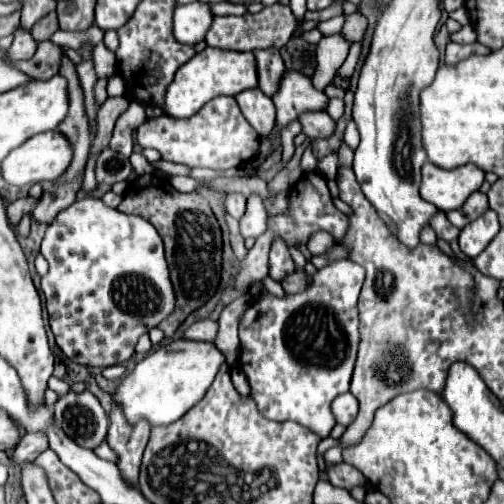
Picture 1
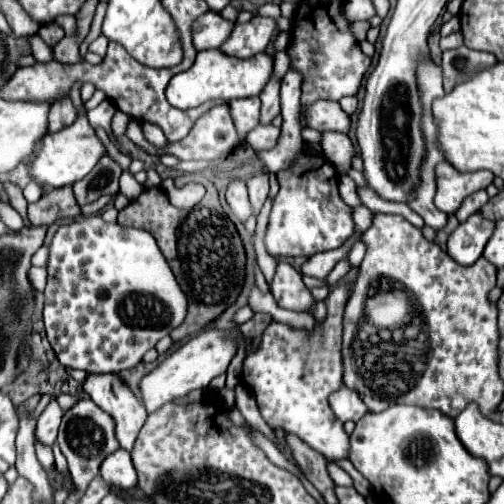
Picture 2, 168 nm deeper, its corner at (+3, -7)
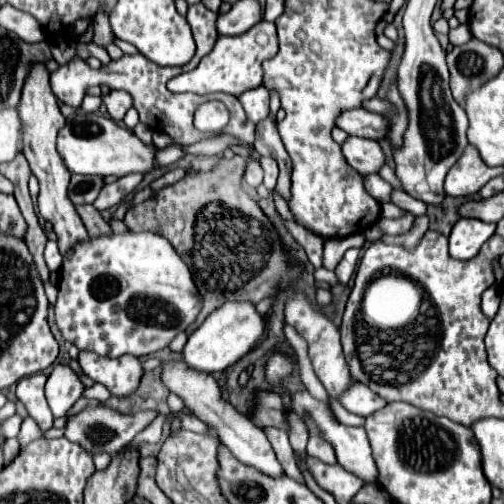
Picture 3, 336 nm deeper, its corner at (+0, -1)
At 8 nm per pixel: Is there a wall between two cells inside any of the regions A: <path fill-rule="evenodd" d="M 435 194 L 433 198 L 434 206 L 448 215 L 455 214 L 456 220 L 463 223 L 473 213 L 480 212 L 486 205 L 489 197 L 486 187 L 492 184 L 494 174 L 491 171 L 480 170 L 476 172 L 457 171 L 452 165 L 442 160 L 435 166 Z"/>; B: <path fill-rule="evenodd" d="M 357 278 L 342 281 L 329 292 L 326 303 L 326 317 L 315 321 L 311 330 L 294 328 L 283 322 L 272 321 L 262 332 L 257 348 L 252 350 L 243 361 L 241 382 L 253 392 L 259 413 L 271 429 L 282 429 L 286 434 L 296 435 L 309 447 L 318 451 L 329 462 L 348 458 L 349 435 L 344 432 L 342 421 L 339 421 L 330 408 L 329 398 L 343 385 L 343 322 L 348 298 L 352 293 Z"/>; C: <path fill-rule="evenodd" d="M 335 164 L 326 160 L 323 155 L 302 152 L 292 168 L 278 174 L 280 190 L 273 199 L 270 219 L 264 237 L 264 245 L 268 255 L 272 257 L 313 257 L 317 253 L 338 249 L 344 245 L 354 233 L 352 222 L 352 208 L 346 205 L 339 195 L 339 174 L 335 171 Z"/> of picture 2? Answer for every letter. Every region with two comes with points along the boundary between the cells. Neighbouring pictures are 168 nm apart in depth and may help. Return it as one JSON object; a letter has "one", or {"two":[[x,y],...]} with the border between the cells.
{"A":{"two":[[485,190],[481,189],[470,194],[455,213]]},"B":"one","C":"one"}

